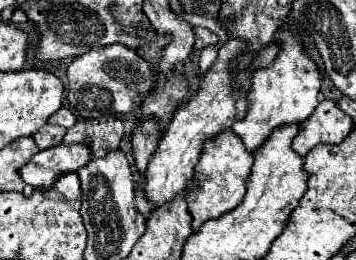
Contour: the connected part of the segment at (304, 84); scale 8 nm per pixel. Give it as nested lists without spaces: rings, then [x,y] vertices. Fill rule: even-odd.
[[[283,29],[279,31],[275,43],[279,45],[277,57],[271,65],[253,71],[247,115],[233,125],[233,131],[241,137],[249,153],[253,153],[275,127],[305,121],[319,103],[321,73],[317,63],[305,53],[305,45],[299,33],[293,29]]]

